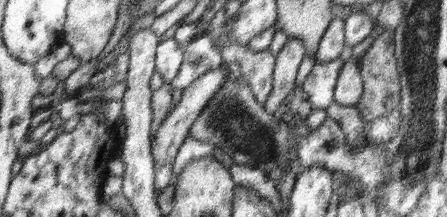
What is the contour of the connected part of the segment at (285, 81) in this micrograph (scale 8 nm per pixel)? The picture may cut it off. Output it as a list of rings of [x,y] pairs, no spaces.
[[[288,38],[284,47],[279,51],[278,64],[274,67],[274,87],[266,100],[266,109],[274,114],[285,97],[294,89],[295,76],[301,59],[306,55],[303,42],[297,38]]]

